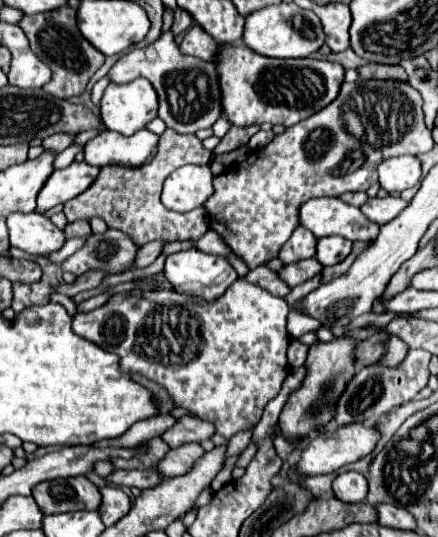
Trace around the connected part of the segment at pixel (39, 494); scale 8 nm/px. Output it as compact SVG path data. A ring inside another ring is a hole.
M81 476L41 482L33 488L33 498L45 516L75 510L97 510L101 504L99 488Z

